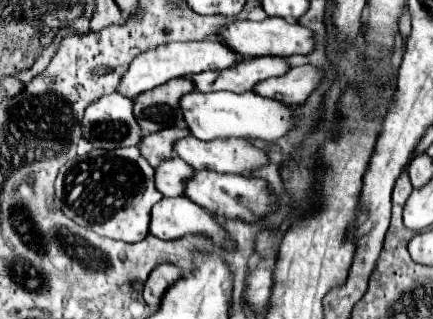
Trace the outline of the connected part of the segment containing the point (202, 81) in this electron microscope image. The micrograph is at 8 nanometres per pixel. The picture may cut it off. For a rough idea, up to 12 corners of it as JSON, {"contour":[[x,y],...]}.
{"contour":[[286,57],[242,59],[192,77],[202,93],[246,93],[290,71]]}

